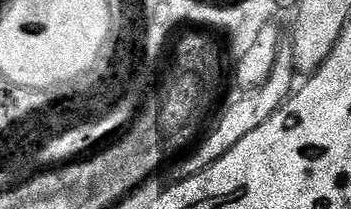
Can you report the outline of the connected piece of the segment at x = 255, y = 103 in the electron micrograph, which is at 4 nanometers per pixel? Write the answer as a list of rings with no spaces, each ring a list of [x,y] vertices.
[[[290,45],[279,46],[278,56],[272,65],[272,73],[268,73],[268,77],[263,79],[261,83],[251,86],[249,88],[251,91],[244,92],[239,99],[232,100],[223,109],[218,124],[210,132],[207,130],[201,136],[200,142],[193,148],[195,151],[192,152],[193,150],[191,150],[185,156],[187,159],[183,163],[175,162],[173,164],[173,167],[175,166],[173,178],[181,181],[193,175],[198,175],[212,165],[216,165],[216,161],[220,161],[220,157],[224,157],[224,153],[230,152],[234,146],[240,145],[240,141],[244,141],[244,137],[248,137],[248,133],[260,129],[260,125],[264,125],[264,121],[268,121],[268,117],[272,117],[272,113],[279,111],[290,98],[296,87],[294,77],[296,78],[296,70],[293,63],[293,49]]]

